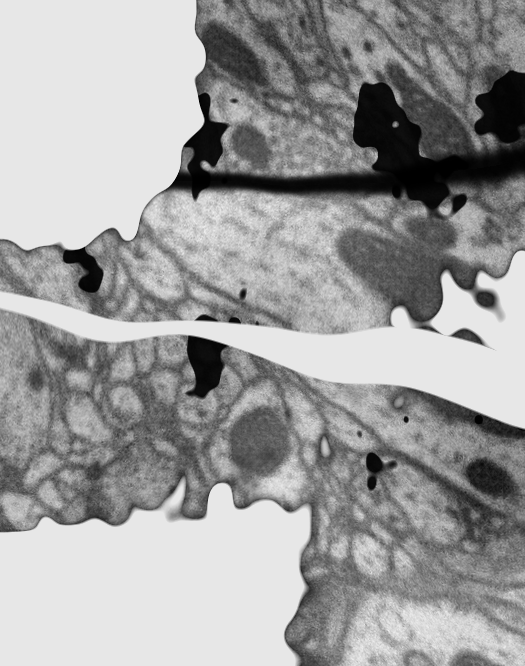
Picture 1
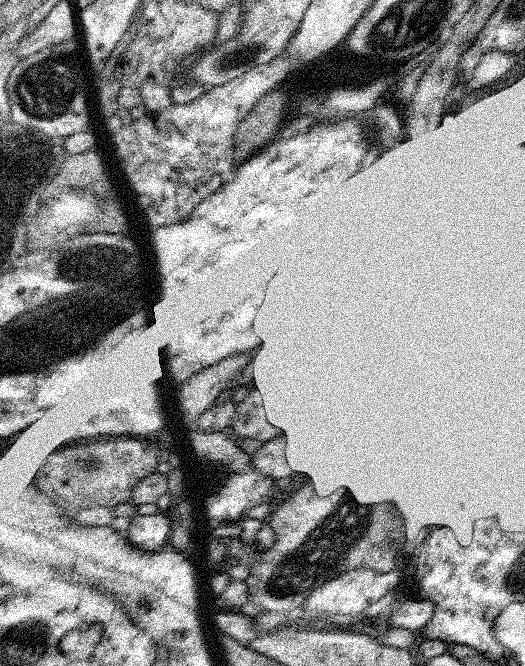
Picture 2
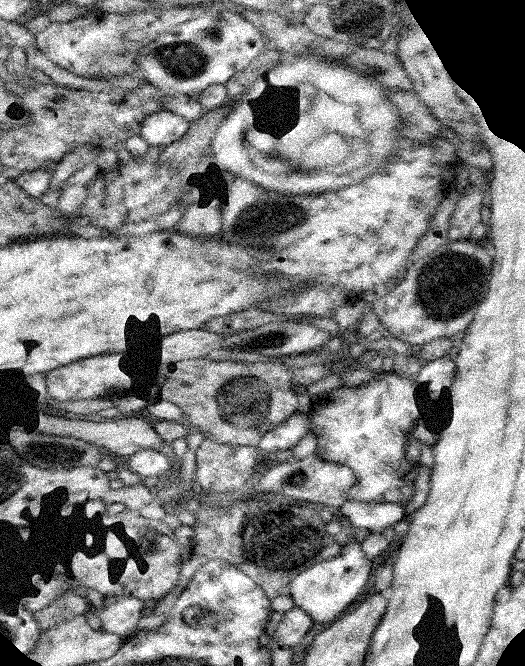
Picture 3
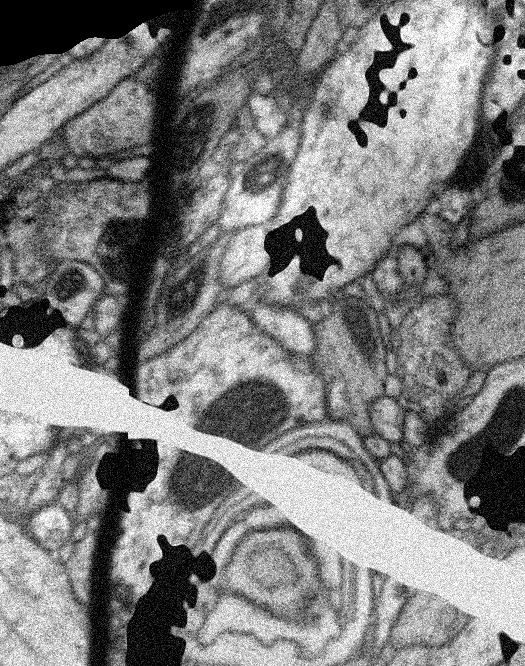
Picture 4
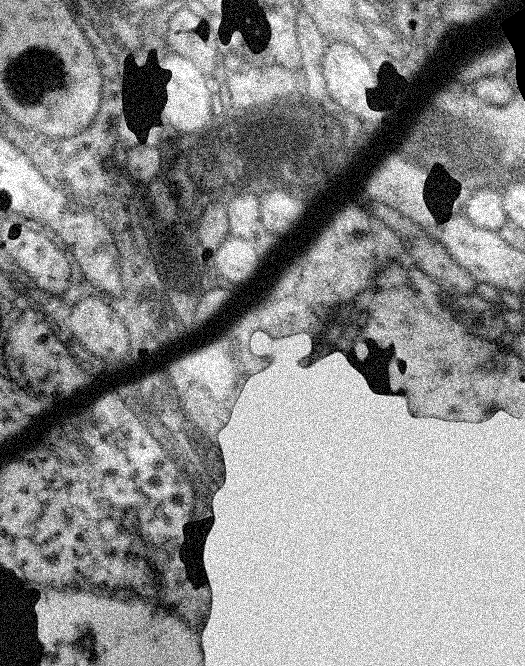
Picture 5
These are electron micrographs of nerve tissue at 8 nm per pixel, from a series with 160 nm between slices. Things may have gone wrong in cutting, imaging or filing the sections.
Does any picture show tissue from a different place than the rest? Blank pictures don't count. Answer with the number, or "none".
5

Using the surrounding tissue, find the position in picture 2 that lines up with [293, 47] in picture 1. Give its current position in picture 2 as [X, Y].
[158, 44]

